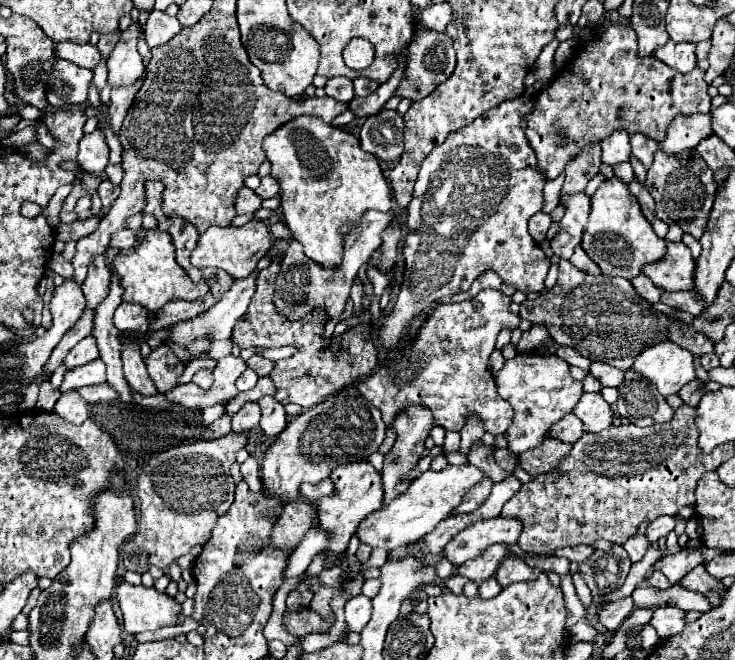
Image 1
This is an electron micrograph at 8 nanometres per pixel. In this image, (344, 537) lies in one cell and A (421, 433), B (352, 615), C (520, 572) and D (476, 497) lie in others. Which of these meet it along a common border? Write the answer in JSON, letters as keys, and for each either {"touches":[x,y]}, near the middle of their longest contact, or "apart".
{"A":{"touches":[382,489]},"B":"apart","C":"apart","D":"apart"}

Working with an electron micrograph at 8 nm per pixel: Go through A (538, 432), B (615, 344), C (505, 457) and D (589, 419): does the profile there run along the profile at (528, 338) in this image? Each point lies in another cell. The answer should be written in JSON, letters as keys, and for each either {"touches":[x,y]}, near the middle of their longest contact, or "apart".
{"A":{"touches":[525,352]},"B":{"touches":[546,329]},"C":"apart","D":"apart"}

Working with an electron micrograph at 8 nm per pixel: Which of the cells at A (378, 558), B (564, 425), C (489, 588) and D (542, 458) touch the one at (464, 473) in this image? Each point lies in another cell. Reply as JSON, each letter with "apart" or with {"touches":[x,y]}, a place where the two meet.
{"A":{"touches":[381,547]},"B":"apart","C":"apart","D":"apart"}

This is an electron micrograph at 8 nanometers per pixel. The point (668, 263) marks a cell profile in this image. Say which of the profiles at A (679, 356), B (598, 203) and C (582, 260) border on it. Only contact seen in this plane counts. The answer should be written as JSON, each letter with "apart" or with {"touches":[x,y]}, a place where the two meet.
{"A":"apart","B":{"touches":[656,261]},"C":"apart"}

